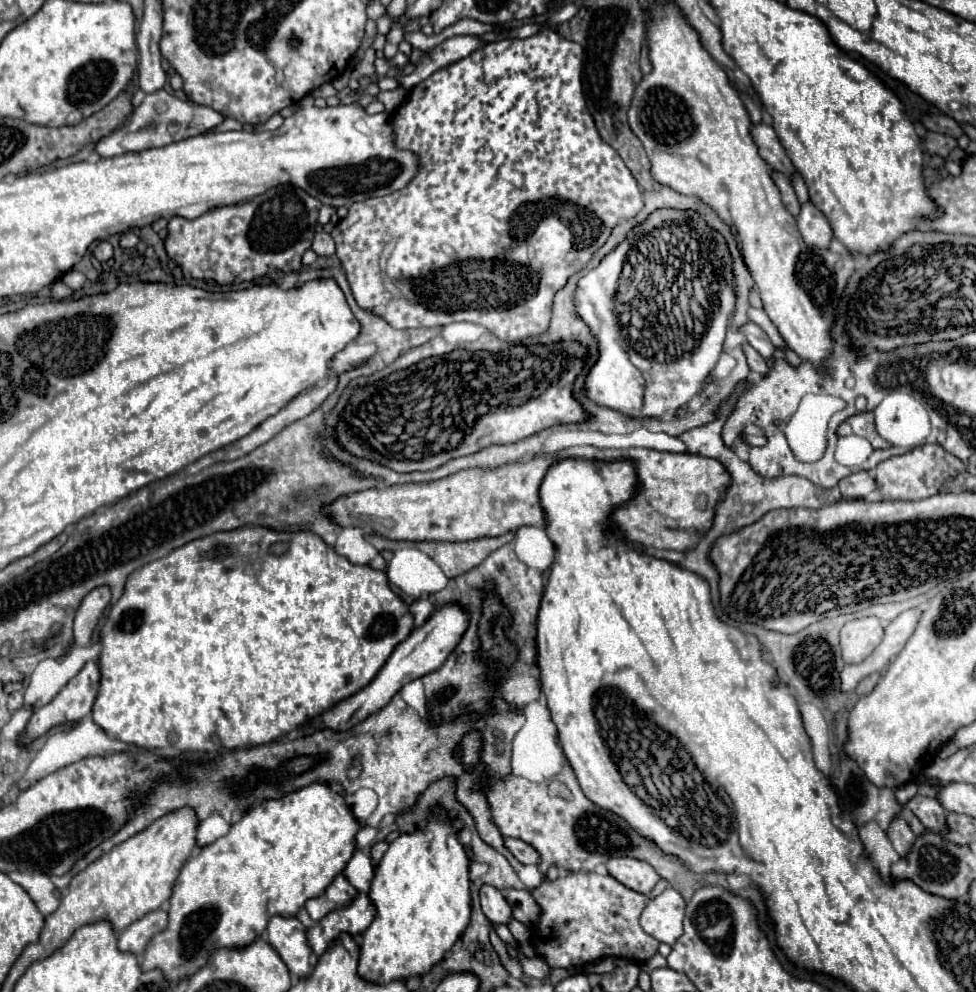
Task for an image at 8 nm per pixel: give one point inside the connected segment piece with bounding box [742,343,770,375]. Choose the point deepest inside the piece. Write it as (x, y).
(757, 364)

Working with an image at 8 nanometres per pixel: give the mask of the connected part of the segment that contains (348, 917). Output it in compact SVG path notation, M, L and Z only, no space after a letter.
M358 893L348 905L330 911L316 927L308 929L308 943L316 955L322 955L328 945L342 933L362 933L374 919L376 907L370 901L368 893Z

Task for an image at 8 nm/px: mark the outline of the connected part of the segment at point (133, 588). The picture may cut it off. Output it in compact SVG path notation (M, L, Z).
M262 527L218 531L194 539L170 551L166 557L146 563L142 569L130 573L122 597L110 607L110 613L106 615L100 629L100 691L94 701L92 717L110 739L146 749L168 747L168 753L222 753L224 749L264 745L306 725L312 717L368 685L382 669L394 647L402 643L412 633L412 629L414 619L408 611L408 605L388 587L386 573L370 569L368 565L350 563L346 557L328 547L316 533L274 533L274 529Z

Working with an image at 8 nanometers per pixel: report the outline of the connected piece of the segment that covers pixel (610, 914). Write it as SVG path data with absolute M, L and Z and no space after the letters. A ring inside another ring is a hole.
M568 873L556 881L544 879L532 895L542 909L532 945L550 967L584 967L602 957L620 957L644 965L658 953L660 941L644 933L638 923L650 897L628 889L610 875Z

